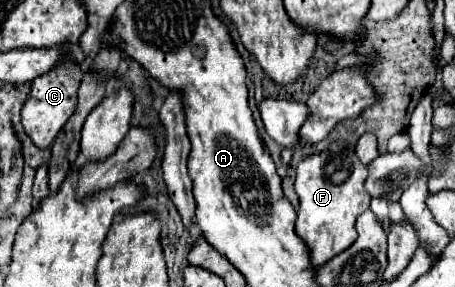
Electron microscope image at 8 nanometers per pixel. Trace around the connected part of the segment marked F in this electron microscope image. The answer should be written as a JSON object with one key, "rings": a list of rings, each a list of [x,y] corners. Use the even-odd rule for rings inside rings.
{"rings":[[[334,139],[324,151],[302,159],[296,167],[296,193],[300,197],[296,233],[310,247],[310,261],[318,269],[356,241],[356,217],[370,207],[370,195],[364,187],[366,165],[360,163],[354,149]]]}

